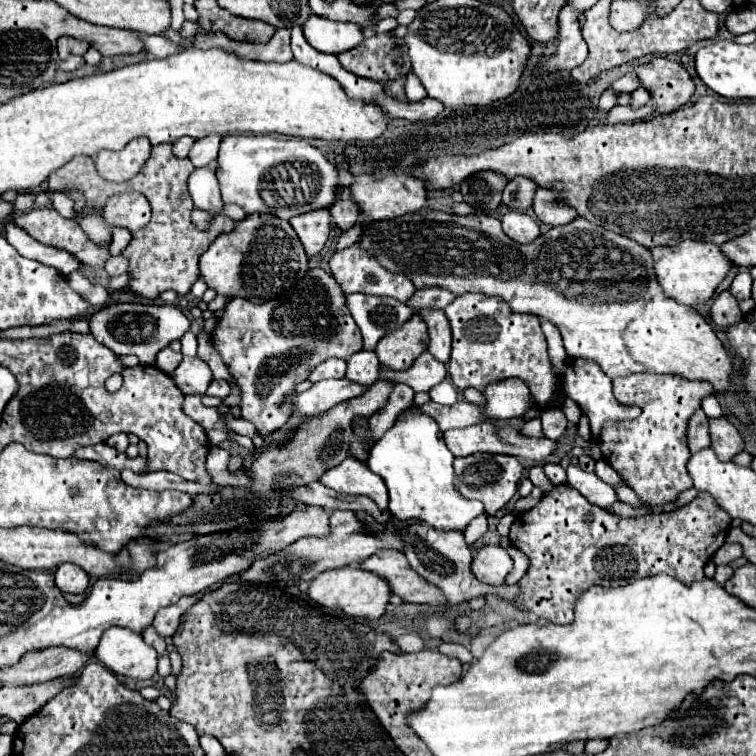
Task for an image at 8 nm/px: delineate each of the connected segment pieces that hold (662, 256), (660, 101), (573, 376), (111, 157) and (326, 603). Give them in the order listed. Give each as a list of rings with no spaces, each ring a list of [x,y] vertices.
[[[683,241],[675,247],[653,247],[651,249],[657,269],[657,281],[663,291],[683,305],[705,303],[713,297],[717,285],[725,279],[733,263],[723,255],[719,245],[703,241]]]
[[[655,57],[651,63],[639,67],[635,73],[639,75],[641,83],[651,91],[657,113],[671,113],[679,109],[691,99],[695,91],[691,75],[677,61]]]
[[[573,359],[563,375],[563,389],[567,393],[567,397],[571,397],[589,417],[591,421],[591,433],[595,437],[599,437],[603,425],[607,421],[621,421],[621,419],[633,419],[641,415],[639,407],[627,407],[627,405],[619,405],[617,399],[613,397],[613,389],[611,389],[611,379],[603,373],[603,369],[593,363],[593,361],[585,361],[585,359]]]
[[[137,137],[129,141],[121,151],[99,151],[93,161],[101,177],[107,181],[129,181],[141,169],[141,165],[149,159],[151,143],[147,137]]]
[[[355,565],[351,567],[341,567],[341,569],[331,569],[315,577],[307,589],[309,597],[317,601],[323,607],[329,609],[341,609],[347,615],[353,617],[365,617],[365,619],[379,619],[385,613],[385,607],[391,597],[391,587],[385,579],[379,575],[373,575],[371,571],[359,569]]]

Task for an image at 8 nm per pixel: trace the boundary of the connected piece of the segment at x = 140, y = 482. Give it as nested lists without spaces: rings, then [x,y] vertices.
[[[121,471],[121,479],[131,485],[131,487],[147,487],[153,491],[167,491],[167,489],[177,489],[177,491],[185,491],[185,493],[213,493],[215,485],[201,485],[201,483],[189,483],[185,479],[179,479],[173,473],[167,471],[157,471],[157,473],[149,473],[149,475],[137,475],[133,471]]]

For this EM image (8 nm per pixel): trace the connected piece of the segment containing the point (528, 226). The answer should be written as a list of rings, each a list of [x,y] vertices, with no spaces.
[[[509,211],[501,217],[503,231],[517,243],[531,243],[535,237],[539,237],[539,225],[533,217],[519,211]]]

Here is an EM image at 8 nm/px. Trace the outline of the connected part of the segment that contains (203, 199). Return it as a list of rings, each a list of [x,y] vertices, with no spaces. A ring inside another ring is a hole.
[[[201,167],[195,169],[189,177],[189,193],[193,197],[195,207],[209,211],[209,213],[219,213],[223,207],[219,185],[215,171],[211,167]]]

